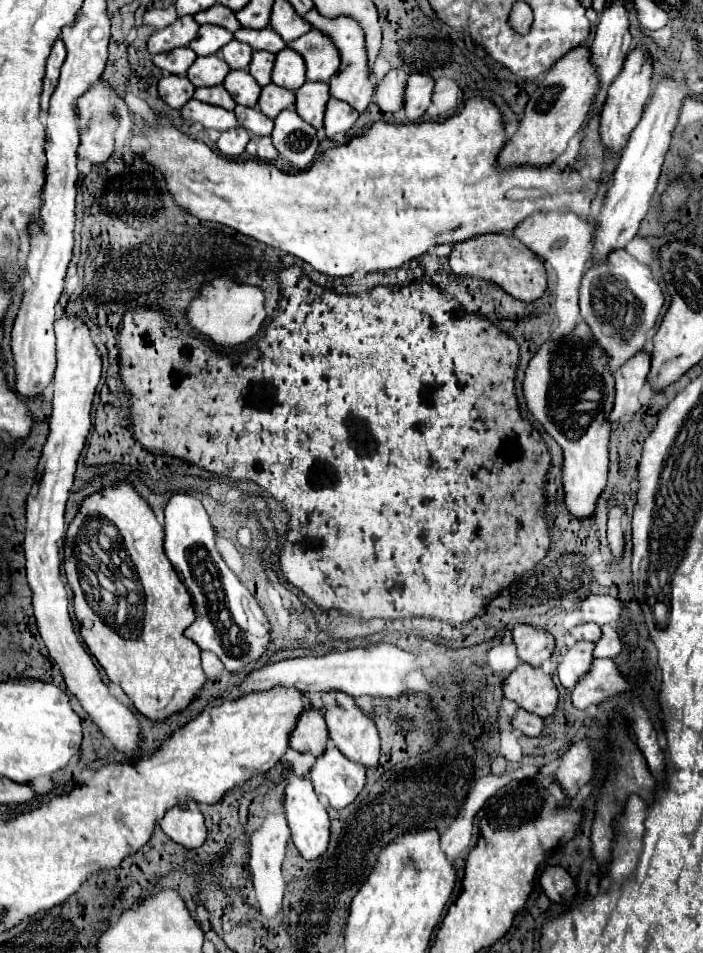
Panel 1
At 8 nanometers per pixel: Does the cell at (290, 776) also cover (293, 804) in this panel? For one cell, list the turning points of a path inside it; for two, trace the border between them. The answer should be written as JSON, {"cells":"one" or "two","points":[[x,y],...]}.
{"cells":"one","points":[[299,800]]}

